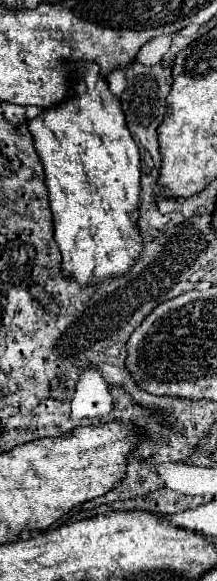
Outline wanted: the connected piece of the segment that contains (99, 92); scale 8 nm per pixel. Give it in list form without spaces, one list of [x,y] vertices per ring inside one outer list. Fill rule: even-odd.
[[[70,63],[70,69],[74,71],[74,97],[56,109],[42,111],[36,119],[28,121],[28,127],[46,171],[46,187],[54,213],[54,239],[62,253],[60,271],[80,285],[88,285],[102,283],[106,277],[124,277],[144,249],[138,223],[130,217],[138,211],[140,201],[140,151],[126,129],[120,101],[100,77],[100,67],[96,63]]]

